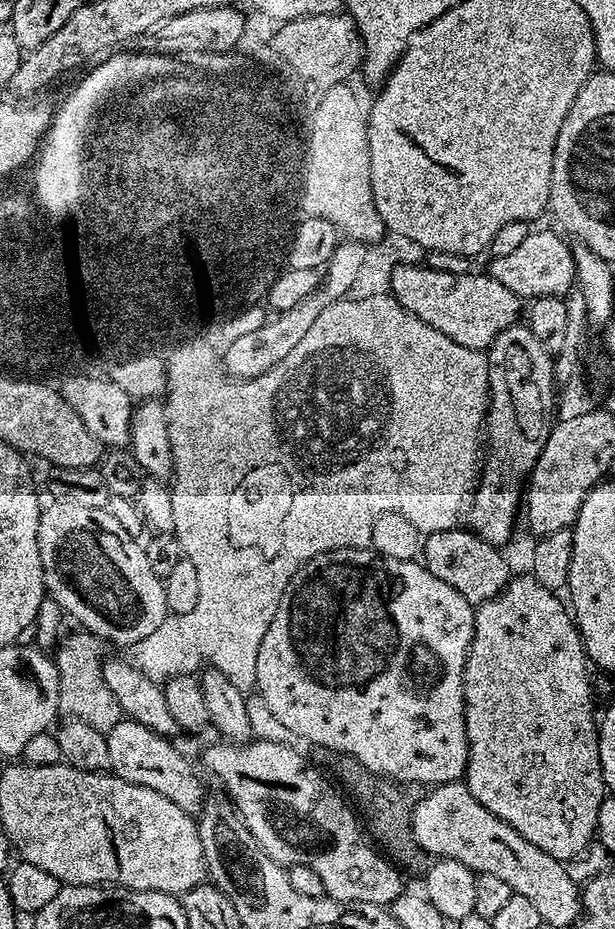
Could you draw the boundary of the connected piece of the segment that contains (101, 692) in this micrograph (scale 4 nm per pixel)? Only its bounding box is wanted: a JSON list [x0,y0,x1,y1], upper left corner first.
[54,630,122,734]

